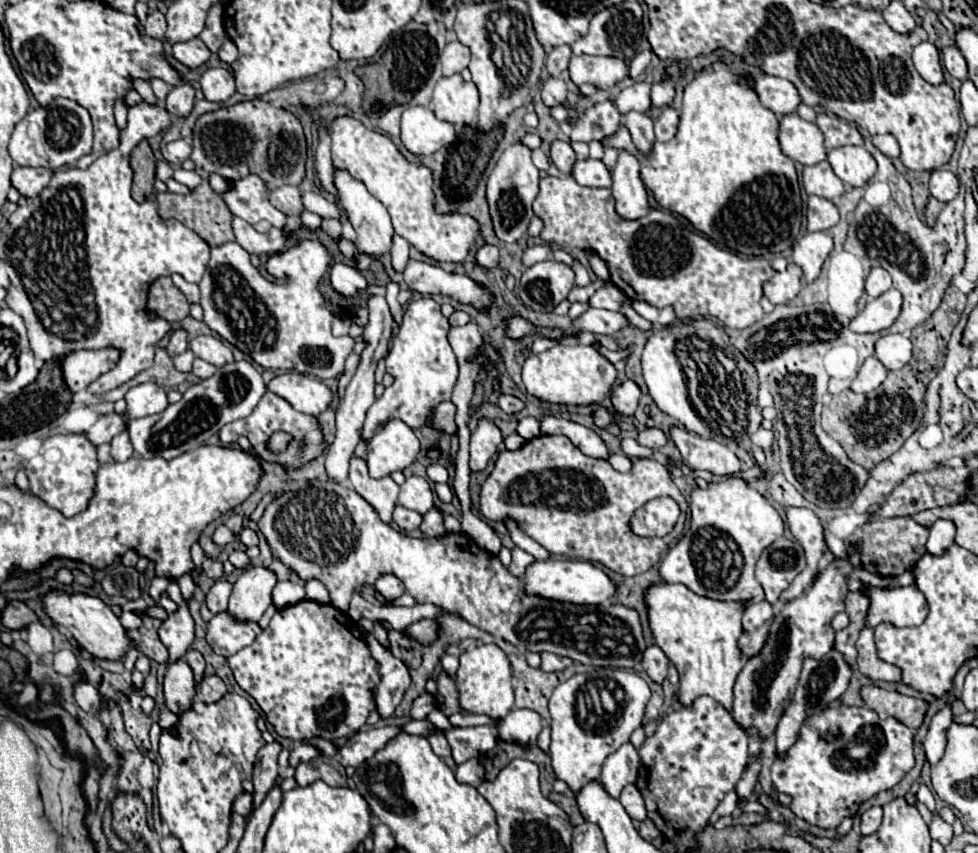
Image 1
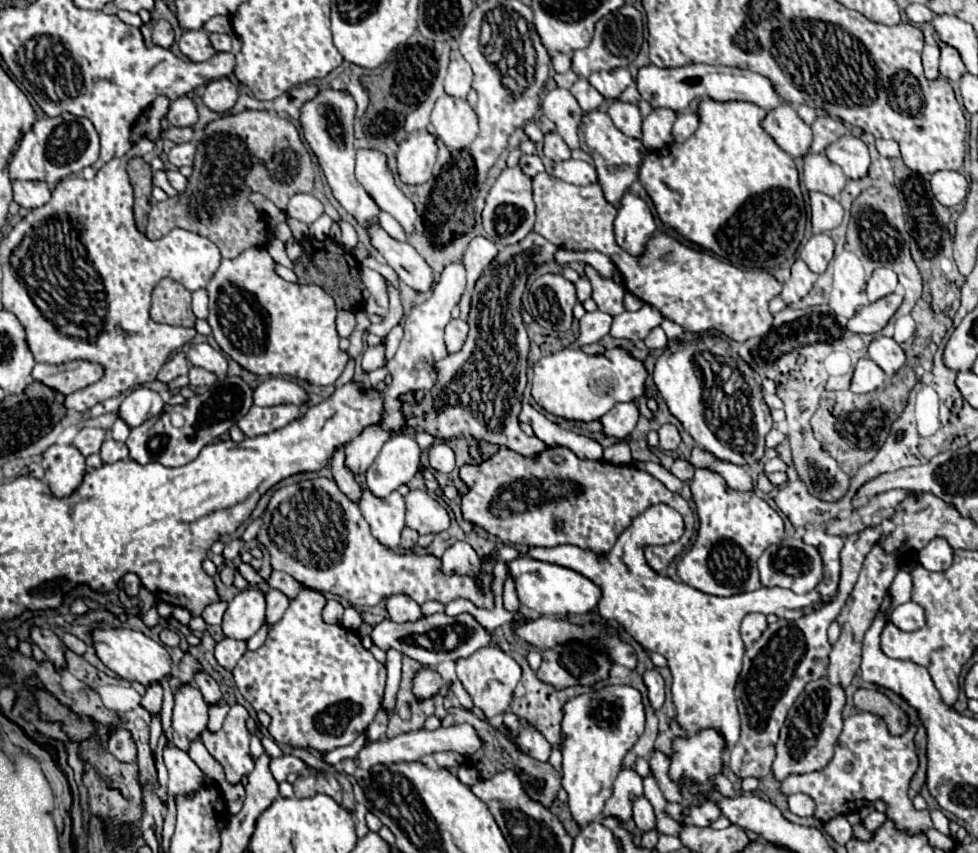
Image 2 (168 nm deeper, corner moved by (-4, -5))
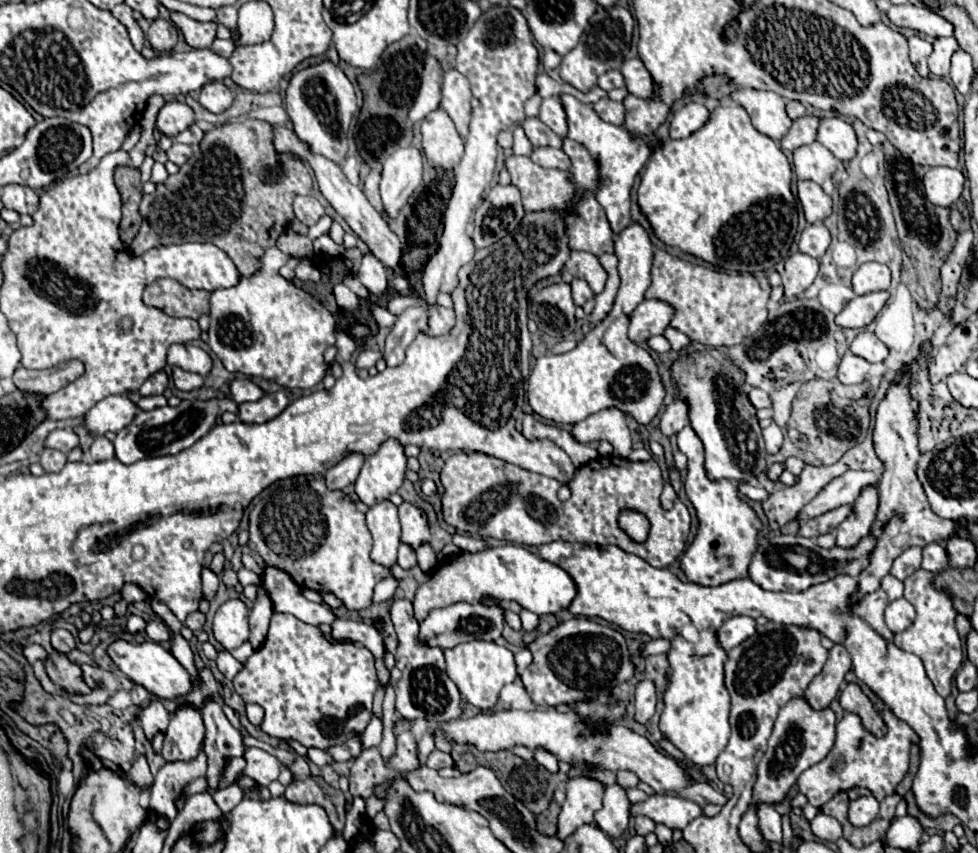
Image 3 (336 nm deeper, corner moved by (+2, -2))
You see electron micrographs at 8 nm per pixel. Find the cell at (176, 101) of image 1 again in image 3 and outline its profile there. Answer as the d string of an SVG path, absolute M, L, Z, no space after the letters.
M178 100L166 102L162 106L162 110L158 112L158 120L156 120L158 130L170 138L174 138L176 134L180 134L182 130L186 130L192 124L194 124L192 108L184 102L178 102Z

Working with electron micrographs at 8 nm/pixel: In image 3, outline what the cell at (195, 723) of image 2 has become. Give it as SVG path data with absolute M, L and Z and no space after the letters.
M182 706L170 718L170 726L164 734L162 756L166 762L194 760L202 748L202 740L204 722L200 710L192 706Z

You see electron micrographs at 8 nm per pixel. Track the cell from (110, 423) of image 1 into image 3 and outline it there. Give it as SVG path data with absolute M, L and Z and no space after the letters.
M58 428L46 436L44 446L60 450L60 452L70 452L72 448L78 446L78 436L70 428Z

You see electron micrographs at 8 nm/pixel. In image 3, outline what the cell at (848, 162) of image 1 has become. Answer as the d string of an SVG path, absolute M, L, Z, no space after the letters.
M832 116L832 118L822 118L818 126L818 136L816 140L826 146L838 160L846 162L852 156L856 156L856 134L850 122Z

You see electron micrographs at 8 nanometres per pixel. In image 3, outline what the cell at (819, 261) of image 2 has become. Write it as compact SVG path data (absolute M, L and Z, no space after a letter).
M824 222L808 224L800 236L800 252L822 258L826 248L830 246L830 232Z

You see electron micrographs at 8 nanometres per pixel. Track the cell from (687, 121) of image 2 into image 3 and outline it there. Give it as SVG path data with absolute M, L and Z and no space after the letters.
M690 102L678 108L670 122L670 138L688 138L696 130L700 130L710 118L710 110L704 104Z

